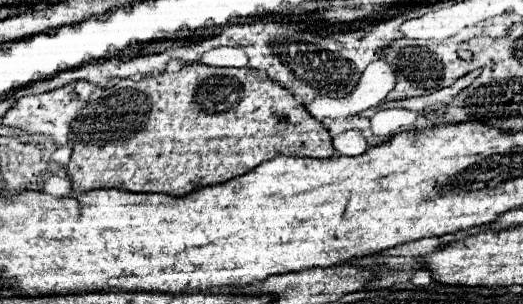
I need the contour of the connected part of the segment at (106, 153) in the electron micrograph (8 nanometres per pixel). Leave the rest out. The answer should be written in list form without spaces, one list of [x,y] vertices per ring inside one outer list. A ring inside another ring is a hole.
[[[196,62],[174,74],[164,72],[136,82],[132,78],[120,80],[116,86],[102,88],[96,94],[102,94],[102,98],[94,100],[92,94],[88,106],[82,110],[90,114],[72,122],[74,148],[68,162],[68,178],[74,194],[96,188],[118,188],[186,196],[202,186],[222,184],[242,176],[274,156],[330,158],[334,154],[328,130],[304,110],[304,104],[280,84],[268,78],[260,80],[248,68],[214,68]]]

